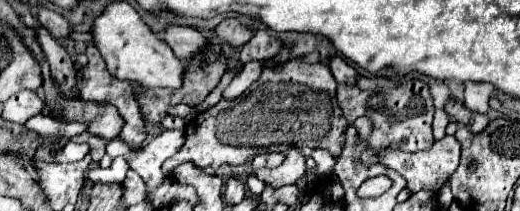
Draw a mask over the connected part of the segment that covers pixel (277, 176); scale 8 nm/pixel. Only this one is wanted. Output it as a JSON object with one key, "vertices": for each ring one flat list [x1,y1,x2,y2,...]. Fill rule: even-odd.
{"vertices":[[298,147,290,149,290,153,286,155,284,163,276,169,258,169,256,177,260,177,264,183,272,185,274,189,280,189,284,185,292,185,296,183,300,177,304,177,306,173,306,159,302,155,302,151,298,151]]}

